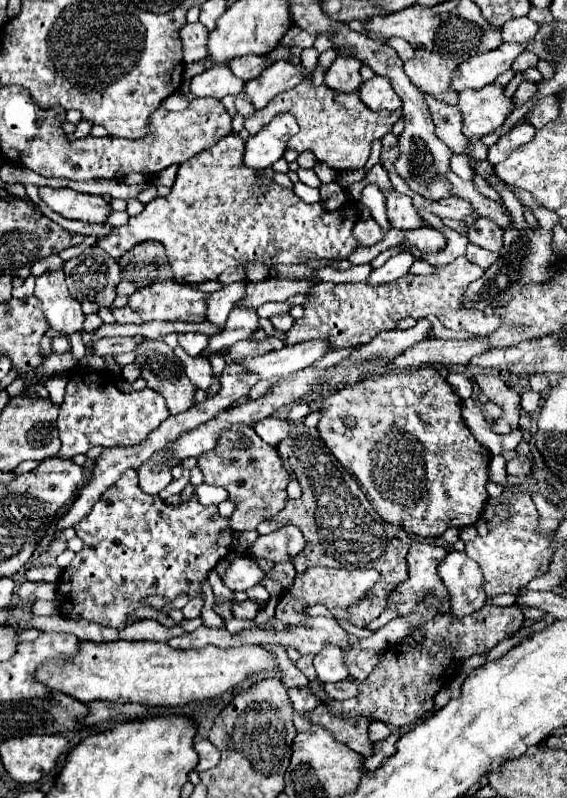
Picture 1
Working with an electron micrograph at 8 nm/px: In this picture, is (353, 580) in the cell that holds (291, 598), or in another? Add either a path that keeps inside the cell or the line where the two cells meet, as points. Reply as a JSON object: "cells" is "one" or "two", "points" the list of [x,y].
{"cells":"one","points":[[323,596]]}

